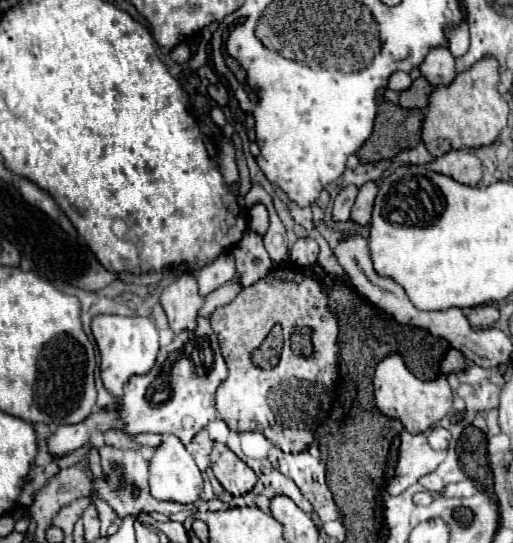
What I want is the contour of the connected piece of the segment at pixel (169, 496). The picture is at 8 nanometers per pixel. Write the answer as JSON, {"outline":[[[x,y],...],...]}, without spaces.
{"outline":[[[172,434],[164,436],[164,442],[156,448],[150,460],[150,492],[156,500],[170,500],[178,504],[194,504],[202,494],[202,472],[198,470],[194,456]]]}

